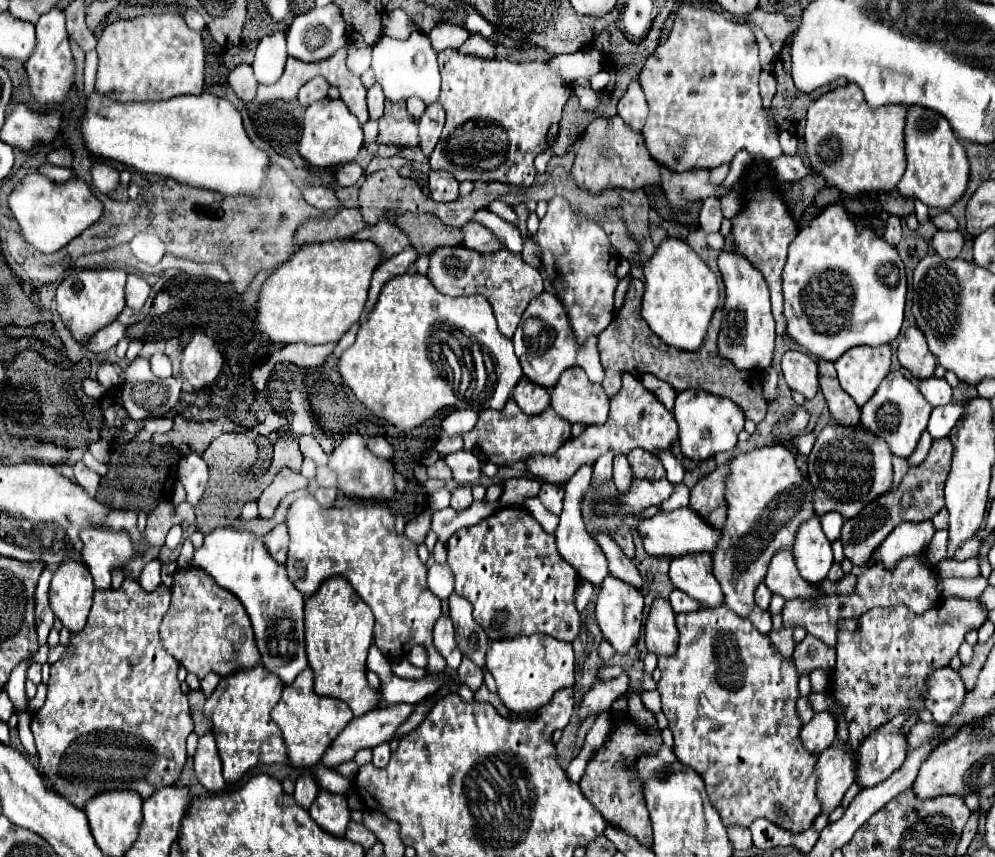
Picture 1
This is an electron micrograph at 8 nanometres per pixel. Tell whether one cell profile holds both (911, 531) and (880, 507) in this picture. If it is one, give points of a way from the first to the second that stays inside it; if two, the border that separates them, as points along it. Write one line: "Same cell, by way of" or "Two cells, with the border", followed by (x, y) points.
Two cells, with the border (873, 552), (879, 544), (882, 544), (882, 541), (887, 536), (890, 536), (890, 533), (899, 524), (903, 522), (932, 520)

